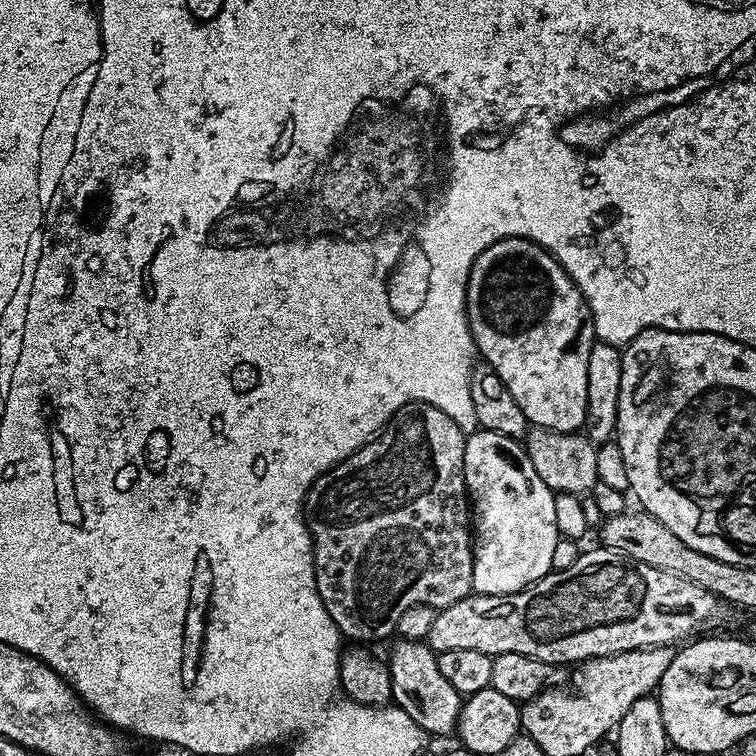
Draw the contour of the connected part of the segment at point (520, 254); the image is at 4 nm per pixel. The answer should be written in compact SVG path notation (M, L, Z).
M507 236L490 246L486 246L486 250L482 250L482 254L478 254L474 258L472 269L468 275L466 314L468 315L470 334L476 343L477 353L482 357L483 363L490 365L498 374L498 378L502 378L502 382L506 382L506 390L510 390L510 394L514 394L514 402L518 402L522 414L526 414L529 425L538 428L549 428L552 432L580 432L585 427L587 366L589 365L590 352L594 343L594 328L589 323L590 313L583 294L578 290L578 286L574 283L572 277L566 274L566 270L547 250L542 246L538 246L532 240L526 239L525 236Z

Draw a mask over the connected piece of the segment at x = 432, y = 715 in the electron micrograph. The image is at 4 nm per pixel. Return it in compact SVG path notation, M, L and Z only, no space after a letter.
M397 639L395 643L392 657L386 660L395 707L410 714L410 718L414 718L429 737L453 735L460 717L462 697L450 682L446 682L442 670L438 670L437 653L423 640Z

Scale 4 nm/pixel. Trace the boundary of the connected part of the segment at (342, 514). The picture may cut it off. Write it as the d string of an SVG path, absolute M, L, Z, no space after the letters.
M408 404L396 411L395 416L384 425L375 438L363 444L350 458L336 464L329 472L323 472L310 486L308 499L304 502L308 532L312 536L312 553L316 563L316 585L322 598L322 606L326 606L326 614L336 623L341 637L352 642L368 642L364 640L384 640L395 633L398 618L402 618L410 606L425 604L434 609L442 609L458 602L462 598L473 595L472 579L474 578L474 532L470 527L470 501L468 487L464 481L464 442L466 433L442 410L429 404Z

